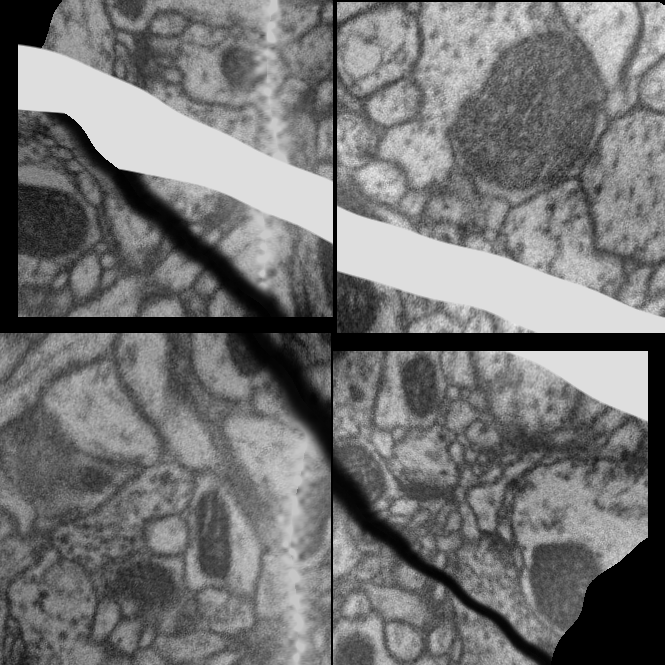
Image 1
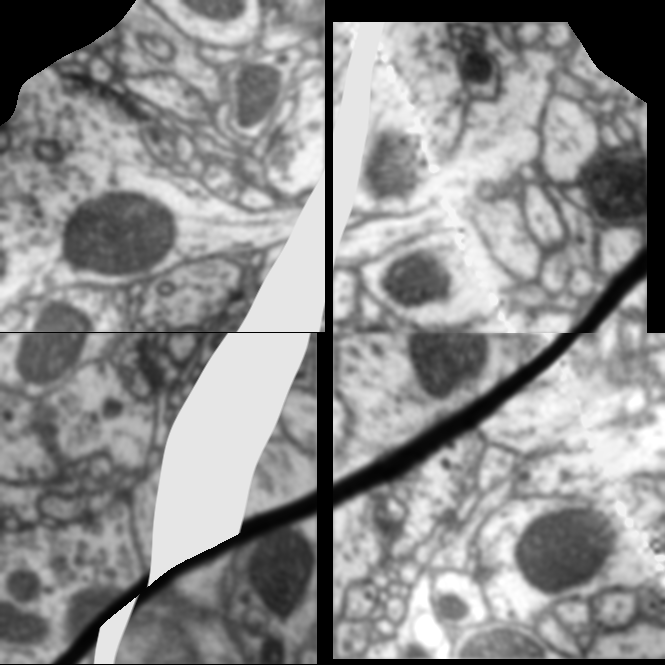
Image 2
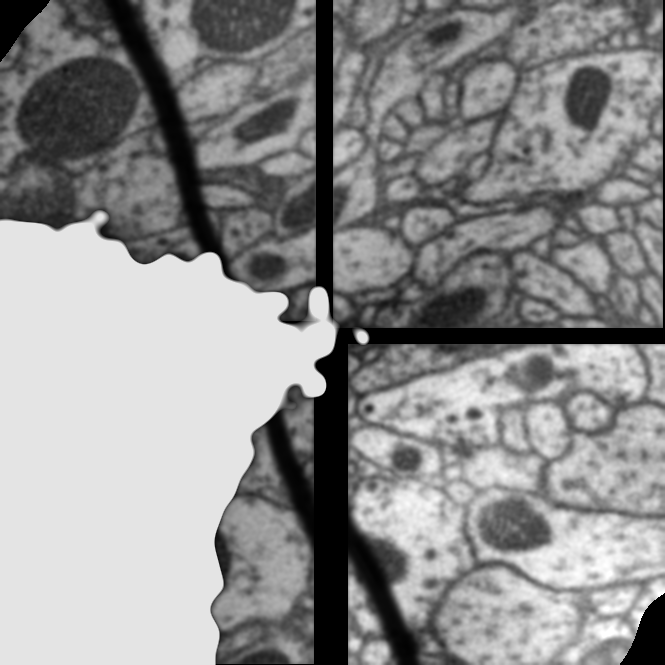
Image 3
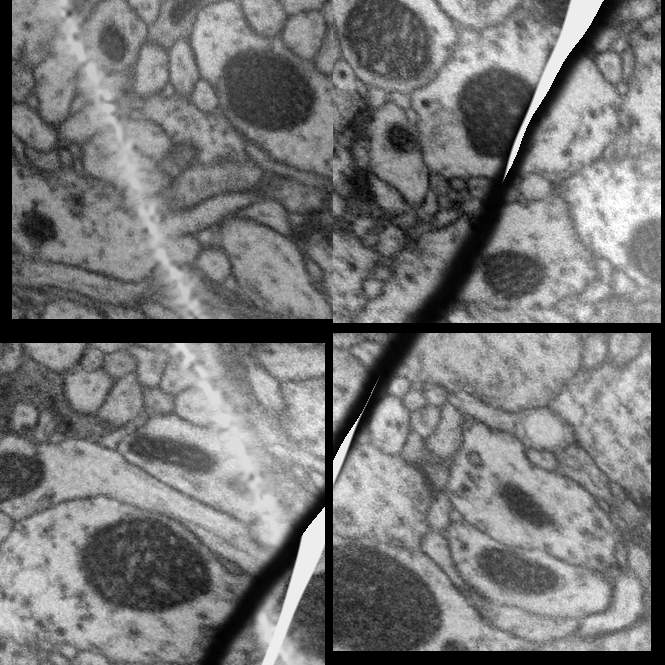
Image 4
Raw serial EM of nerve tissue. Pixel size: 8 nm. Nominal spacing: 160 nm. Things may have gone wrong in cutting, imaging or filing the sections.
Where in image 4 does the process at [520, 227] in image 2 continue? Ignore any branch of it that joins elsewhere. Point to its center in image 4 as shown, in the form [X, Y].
[126, 401]

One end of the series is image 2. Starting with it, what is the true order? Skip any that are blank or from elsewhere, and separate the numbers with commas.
2, 4, 3, 1

